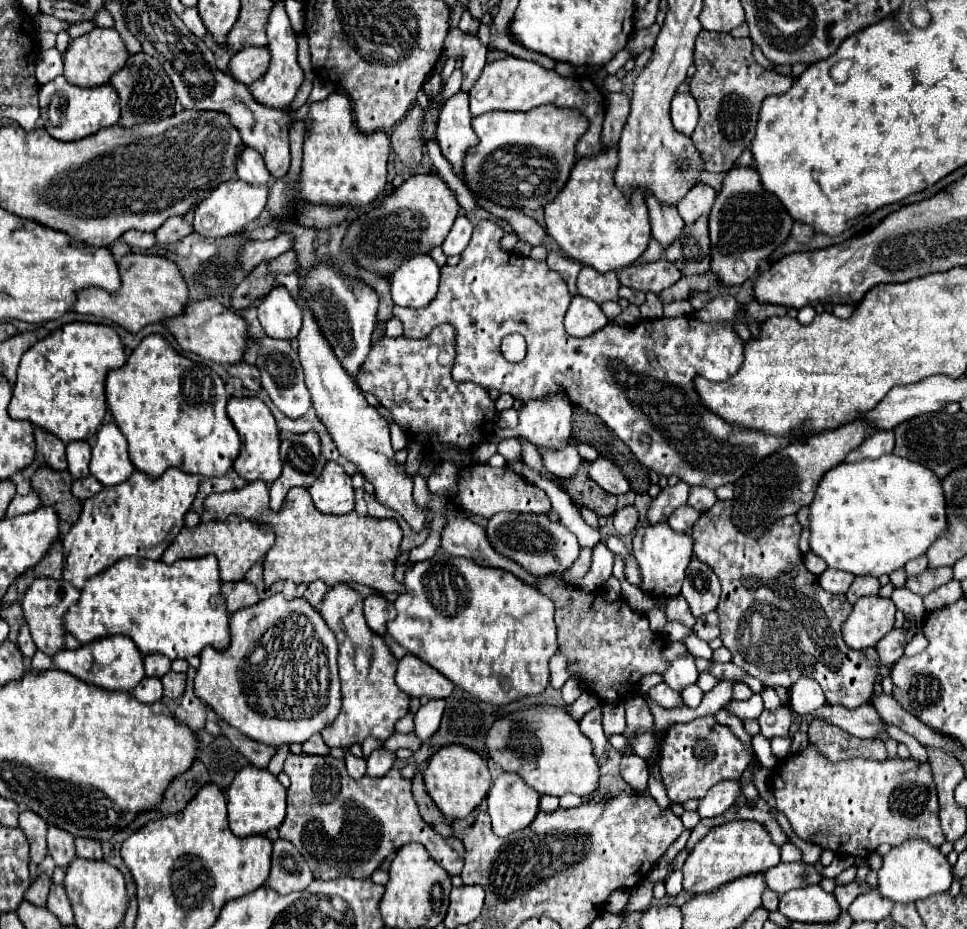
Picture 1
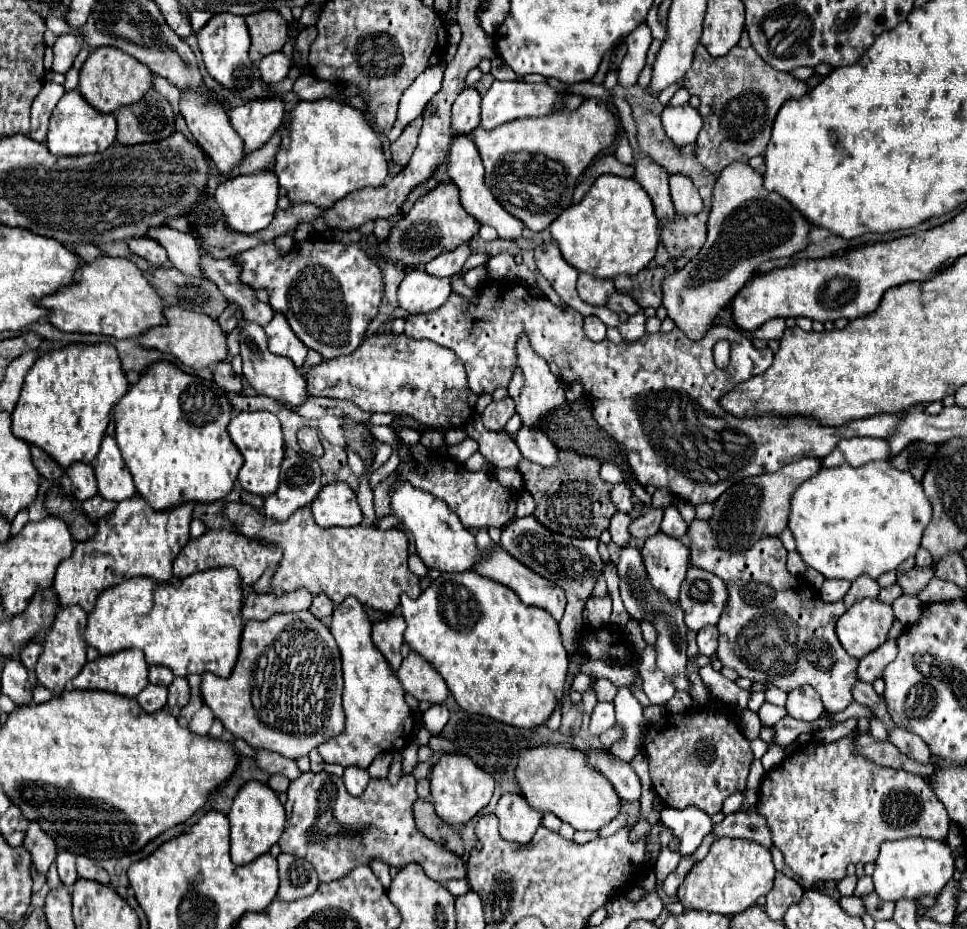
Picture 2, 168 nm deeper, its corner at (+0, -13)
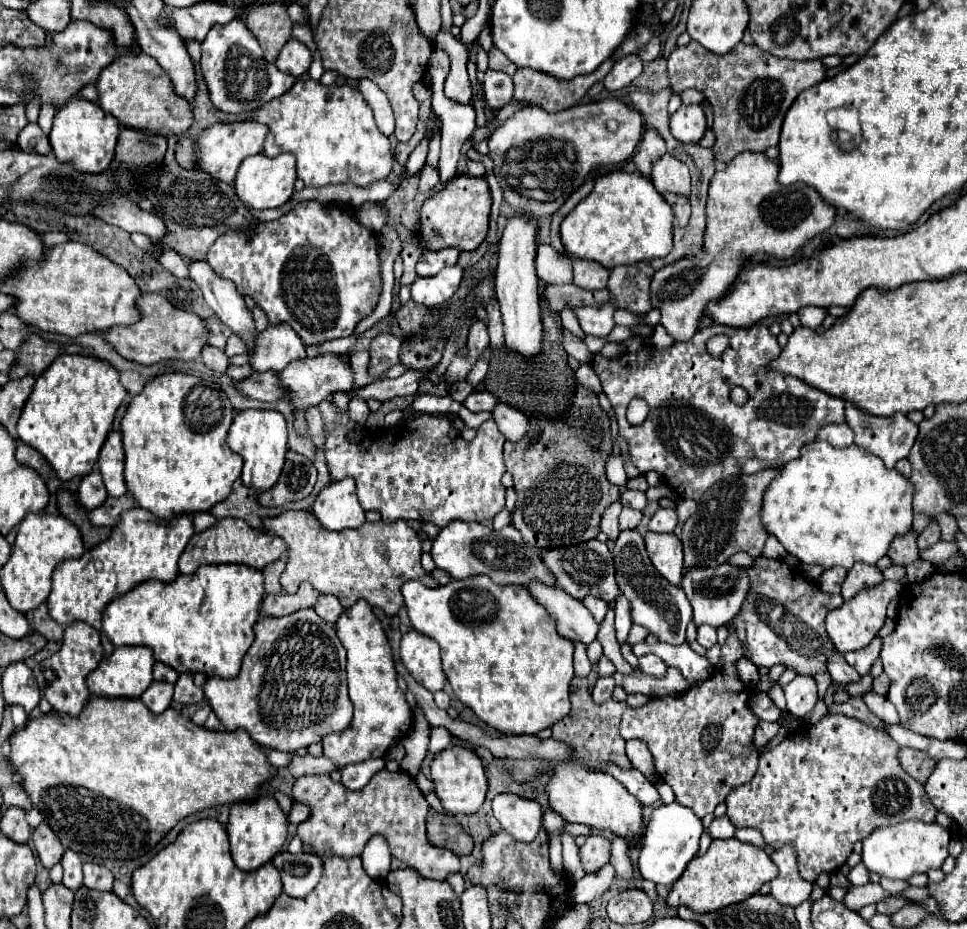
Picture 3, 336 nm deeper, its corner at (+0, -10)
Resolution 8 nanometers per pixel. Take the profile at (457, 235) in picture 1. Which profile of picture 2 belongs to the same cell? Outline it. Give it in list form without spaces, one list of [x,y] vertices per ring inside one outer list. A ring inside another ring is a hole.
[[[460,244],[452,252],[444,252],[444,254],[436,256],[432,262],[428,262],[426,272],[432,276],[438,276],[438,278],[452,276],[462,270],[462,266],[470,258],[470,254],[472,254],[472,248],[468,244]]]

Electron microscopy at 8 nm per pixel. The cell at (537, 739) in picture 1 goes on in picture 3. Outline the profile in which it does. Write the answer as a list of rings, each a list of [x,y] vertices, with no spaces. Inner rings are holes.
[[[562,763],[556,767],[546,791],[550,797],[550,807],[568,823],[582,823],[598,831],[612,831],[614,835],[628,841],[642,837],[646,831],[642,821],[642,805],[626,791],[620,781],[608,773],[596,773],[576,767],[574,763]]]

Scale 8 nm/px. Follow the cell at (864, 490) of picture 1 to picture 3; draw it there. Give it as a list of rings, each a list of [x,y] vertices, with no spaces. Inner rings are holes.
[[[816,439],[816,441],[812,441],[812,443],[808,443],[808,445],[802,447],[800,457],[798,457],[796,461],[788,461],[786,465],[780,467],[780,473],[776,475],[776,479],[772,479],[772,483],[768,485],[768,491],[764,491],[760,521],[764,523],[766,531],[768,531],[770,535],[774,535],[774,537],[782,543],[782,547],[784,547],[790,555],[794,555],[798,561],[802,561],[802,563],[820,565],[820,567],[824,567],[824,569],[836,567],[836,565],[840,565],[840,567],[844,567],[844,569],[850,569],[854,561],[864,561],[864,563],[868,563],[868,565],[876,565],[876,561],[878,561],[882,555],[888,553],[888,547],[890,547],[894,535],[902,535],[902,533],[906,533],[906,531],[912,527],[912,491],[914,491],[914,487],[912,487],[912,483],[910,483],[904,475],[896,473],[896,469],[884,467],[882,459],[876,459],[876,455],[864,451],[862,447],[856,447],[856,445],[852,445],[852,447],[832,447],[830,443],[824,443],[824,441],[818,441],[818,439]]]

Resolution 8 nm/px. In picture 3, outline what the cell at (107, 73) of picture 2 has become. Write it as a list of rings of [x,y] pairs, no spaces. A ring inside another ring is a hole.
[[[146,53],[140,55],[124,55],[116,59],[112,65],[102,69],[98,81],[98,105],[114,115],[124,127],[132,127],[136,131],[152,131],[154,135],[164,137],[182,137],[194,123],[192,107],[186,99],[176,95],[168,73]]]

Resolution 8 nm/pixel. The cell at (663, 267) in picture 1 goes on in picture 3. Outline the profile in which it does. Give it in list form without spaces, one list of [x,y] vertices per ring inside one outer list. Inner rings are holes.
[[[636,263],[626,267],[618,267],[612,271],[608,281],[608,291],[612,293],[616,307],[628,309],[632,313],[648,313],[650,311],[650,281],[654,269],[650,263]]]

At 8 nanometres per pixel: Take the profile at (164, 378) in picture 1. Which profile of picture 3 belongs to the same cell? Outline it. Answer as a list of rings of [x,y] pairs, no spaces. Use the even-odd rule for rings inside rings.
[[[164,373],[146,383],[142,393],[128,405],[120,427],[126,451],[124,481],[138,505],[160,519],[174,519],[184,513],[210,511],[216,503],[224,501],[242,471],[240,455],[232,453],[226,443],[230,423],[232,405],[218,383],[204,381],[188,373]]]

